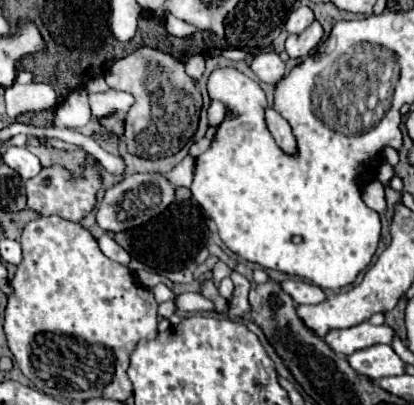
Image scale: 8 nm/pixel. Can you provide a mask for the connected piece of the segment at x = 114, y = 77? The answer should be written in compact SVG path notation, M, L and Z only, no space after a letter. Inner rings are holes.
M140 47L130 55L112 63L106 73L106 83L112 89L132 93L136 103L130 107L124 121L124 143L128 153L142 159L160 159L180 151L188 139L196 133L198 111L202 107L202 95L194 87L194 81L186 75L184 65L174 57ZM152 95L154 95L154 117L152 117Z

